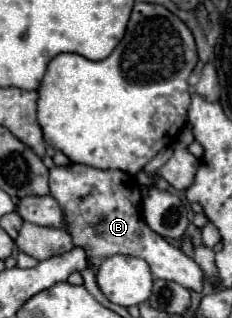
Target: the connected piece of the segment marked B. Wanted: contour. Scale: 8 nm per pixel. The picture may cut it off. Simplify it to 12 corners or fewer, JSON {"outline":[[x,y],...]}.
{"outline":[[50,169],[50,195],[90,259],[134,255],[202,291],[202,269],[142,219],[116,169]]}

